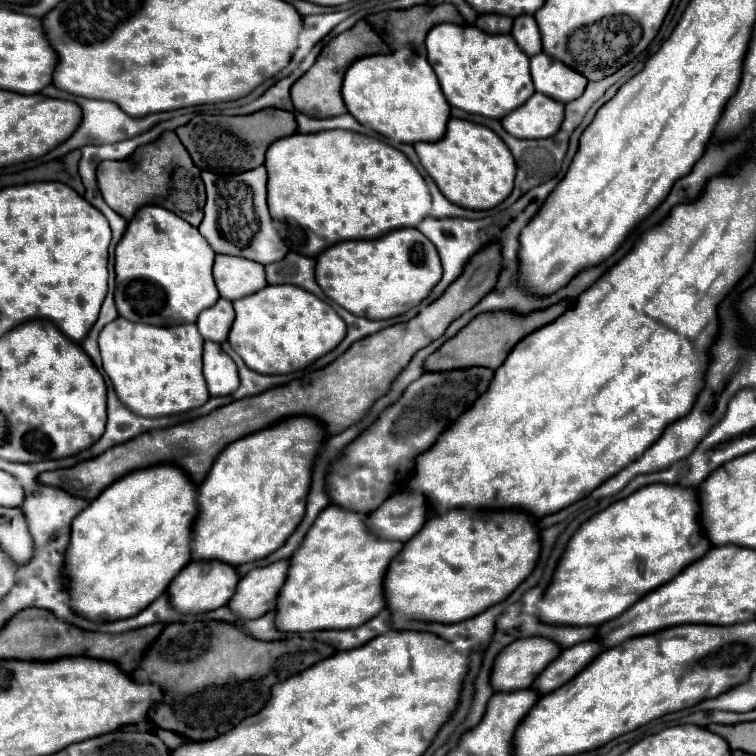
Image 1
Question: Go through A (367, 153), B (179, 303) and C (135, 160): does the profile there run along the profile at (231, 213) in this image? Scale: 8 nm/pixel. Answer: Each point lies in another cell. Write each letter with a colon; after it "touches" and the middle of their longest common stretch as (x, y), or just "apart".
A: touches (269, 211)
B: touches (206, 240)
C: touches (205, 198)

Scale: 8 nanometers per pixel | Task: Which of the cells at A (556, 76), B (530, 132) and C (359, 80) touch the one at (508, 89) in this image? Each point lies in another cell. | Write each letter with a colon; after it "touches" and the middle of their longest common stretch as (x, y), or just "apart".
A: touches (531, 75)
B: touches (518, 106)
C: touches (438, 82)

